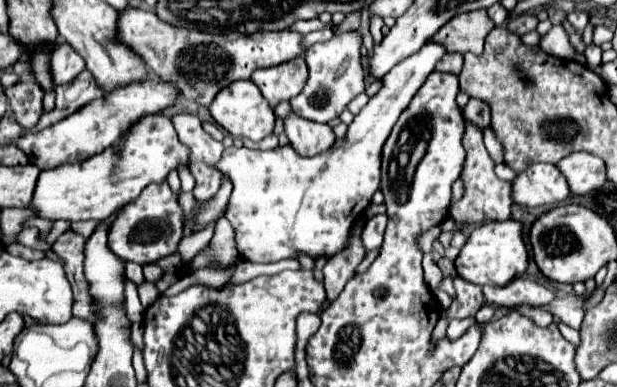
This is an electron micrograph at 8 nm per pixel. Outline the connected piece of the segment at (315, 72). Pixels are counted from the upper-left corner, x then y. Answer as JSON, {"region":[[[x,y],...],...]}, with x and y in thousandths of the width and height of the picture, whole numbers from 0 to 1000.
{"region":[[[579,80],[543,90],[536,106],[511,111],[498,127],[494,158],[501,168],[501,209],[494,230],[472,256],[472,282],[478,297],[511,313],[533,318],[549,302],[569,256],[592,235],[592,183],[585,173],[585,90]]]}

